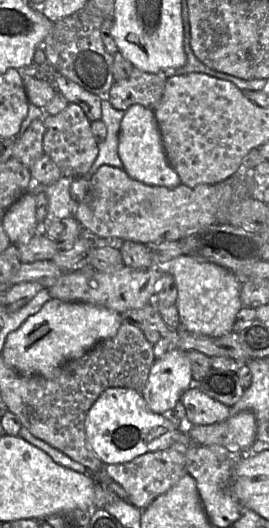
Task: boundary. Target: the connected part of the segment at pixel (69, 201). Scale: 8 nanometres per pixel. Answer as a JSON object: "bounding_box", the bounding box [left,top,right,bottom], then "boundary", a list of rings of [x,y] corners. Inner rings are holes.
{"bounding_box":[30,176,79,235],"boundary":[[[62,176],[52,185],[33,183],[30,191],[36,196],[45,192],[48,197],[47,214],[44,221],[39,224],[39,233],[45,235],[47,228],[55,221],[62,221],[75,215],[79,206],[70,193],[70,185],[74,177]]]}

